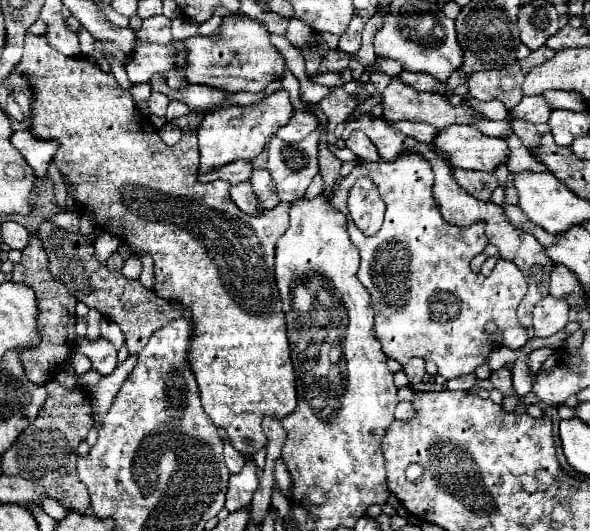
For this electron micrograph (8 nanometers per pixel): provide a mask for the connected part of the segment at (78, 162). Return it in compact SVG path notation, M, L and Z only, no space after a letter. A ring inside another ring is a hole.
M31 33L25 35L23 57L21 57L17 69L23 71L29 77L29 81L33 83L33 125L31 125L31 133L35 137L39 137L39 139L55 139L55 141L61 143L61 147L55 153L53 161L59 167L61 175L67 177L71 181L71 185L75 187L75 191L77 191L75 197L81 203L81 211L95 213L99 229L103 229L107 233L113 233L121 241L129 243L133 249L139 249L139 251L145 251L147 255L151 255L153 263L155 263L155 287L153 287L155 295L159 295L163 299L179 299L179 301L183 301L183 305L187 305L191 309L191 319L195 321L195 335L193 335L193 339L189 343L189 365L191 365L191 369L195 373L195 379L199 383L199 393L201 393L201 403L203 403L205 413L211 417L211 421L217 427L223 427L229 433L229 441L239 453L243 453L243 455L257 453L259 449L265 447L265 433L261 429L263 417L271 415L271 417L283 419L283 417L291 415L291 411L295 411L295 407L297 407L295 373L293 373L293 365L291 365L285 314L282 311L282 302L279 291L275 287L275 275L273 275L275 243L287 229L289 203L279 203L275 209L265 211L259 217L251 217L251 215L239 211L235 207L235 203L231 203L231 199L229 199L229 187L231 185L227 181L211 181L211 183L199 183L197 181L199 151L197 151L197 135L193 131L185 131L177 145L173 145L173 147L165 145L161 141L161 137L157 135L157 131L151 129L151 125L147 123L145 115L135 109L135 101L133 101L131 93L121 89L113 75L103 73L87 57L65 57L63 53L55 51L47 43L45 35L43 37L37 37L37 35L31 35Z

